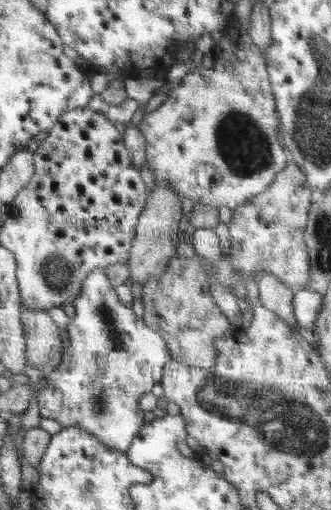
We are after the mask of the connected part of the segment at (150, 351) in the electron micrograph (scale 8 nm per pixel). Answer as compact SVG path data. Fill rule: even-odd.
M93 269L83 280L75 302L75 317L68 326L69 347L62 351L62 361L51 373L44 374L46 386L39 389L38 408L41 417L53 418L63 427L81 427L94 434L106 447L125 452L144 425L139 398L160 383L165 363L172 359L163 337L125 307L104 272Z

